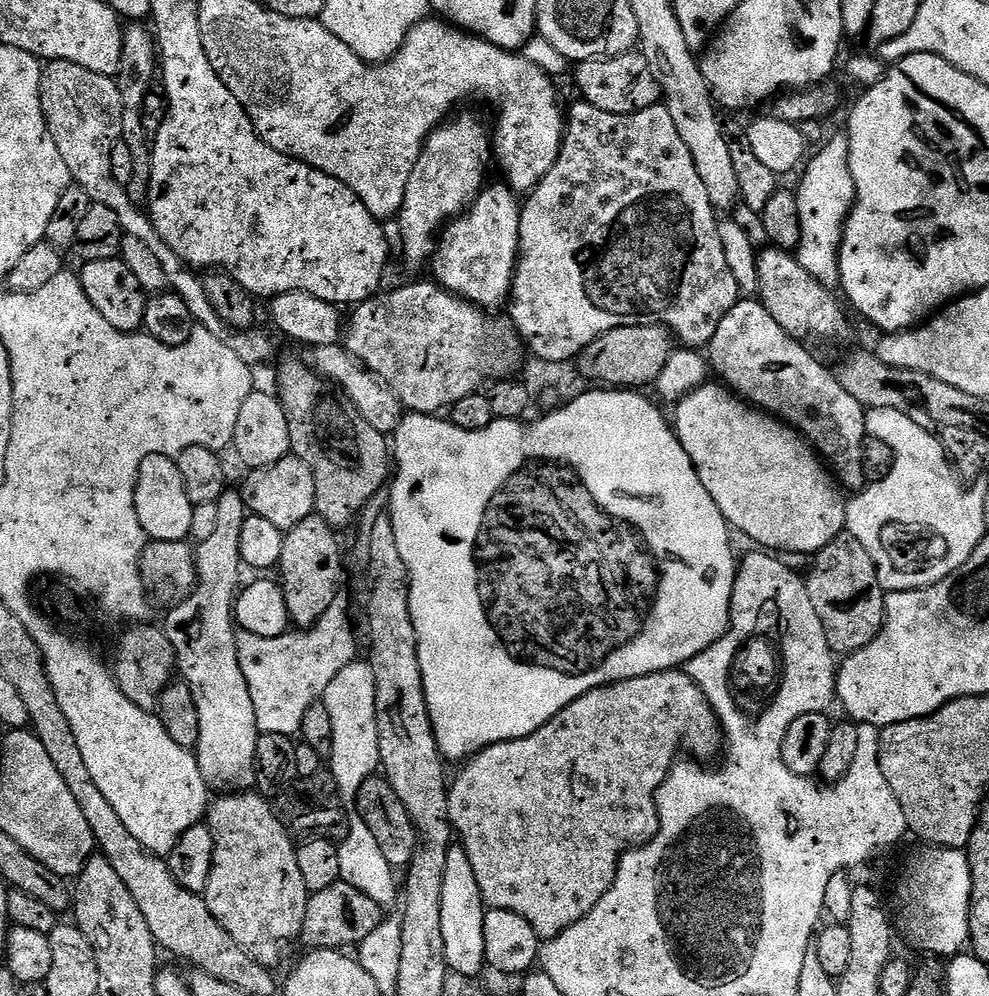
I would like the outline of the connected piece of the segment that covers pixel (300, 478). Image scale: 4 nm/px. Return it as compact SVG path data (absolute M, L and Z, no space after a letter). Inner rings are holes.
M289 454L274 466L262 466L251 469L244 480L242 495L244 504L251 515L266 518L271 525L276 526L282 533L288 532L298 522L310 518L316 511L316 483L314 474L302 458Z

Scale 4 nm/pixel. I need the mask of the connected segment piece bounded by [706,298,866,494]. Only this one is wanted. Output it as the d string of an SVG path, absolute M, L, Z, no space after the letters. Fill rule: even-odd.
M742 298L722 318L718 326L718 334L706 345L706 359L711 371L716 372L721 381L731 388L741 400L757 407L761 412L767 412L778 420L796 429L817 453L826 461L827 467L834 473L835 479L849 493L856 494L865 487L866 477L864 474L864 431L865 409L838 382L835 371L824 364L819 364L806 349L801 341L790 335L770 314L764 305L756 298Z

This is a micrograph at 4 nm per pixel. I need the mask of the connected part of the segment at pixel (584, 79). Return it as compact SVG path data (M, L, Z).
M639 50L623 52L617 56L602 56L599 60L581 60L575 65L576 88L581 92L583 103L598 106L598 110L606 110L606 114L634 114L638 110L646 110L650 106L661 103L660 87L650 71L646 58Z

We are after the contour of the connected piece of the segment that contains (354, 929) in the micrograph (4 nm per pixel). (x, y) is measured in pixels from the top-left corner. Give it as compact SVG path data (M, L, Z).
M343 882L330 886L326 890L318 890L308 897L306 906L306 918L300 931L300 940L305 949L315 950L318 948L334 948L337 950L348 950L348 947L358 946L386 918L385 909L380 907L374 898L362 894L354 886Z

